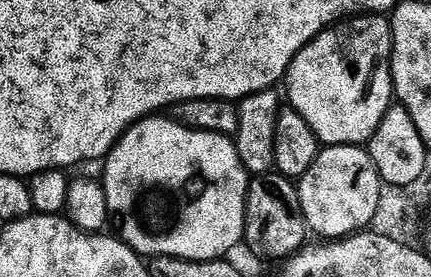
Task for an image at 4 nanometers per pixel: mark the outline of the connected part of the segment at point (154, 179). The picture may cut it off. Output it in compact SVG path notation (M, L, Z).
M153 115L127 129L103 165L102 184L111 220L120 228L120 240L140 254L141 258L219 261L226 257L230 247L243 242L244 204L248 198L250 174L231 136L188 129L175 119L168 118L167 121L164 115Z

